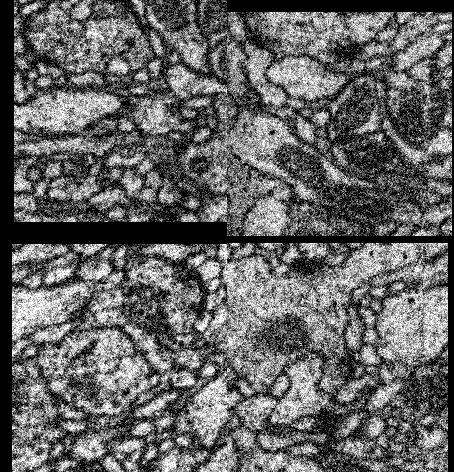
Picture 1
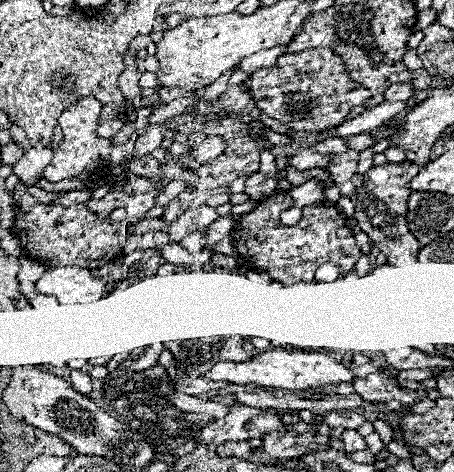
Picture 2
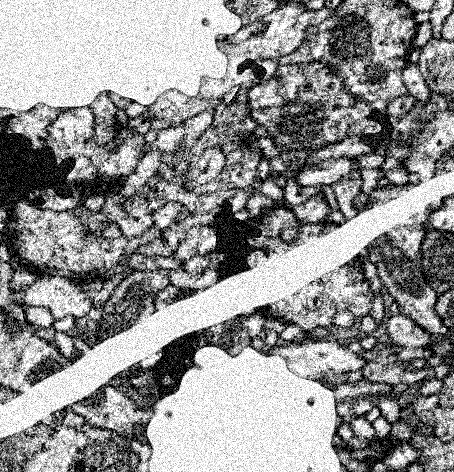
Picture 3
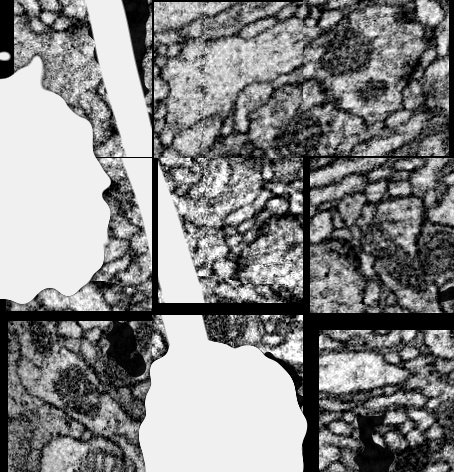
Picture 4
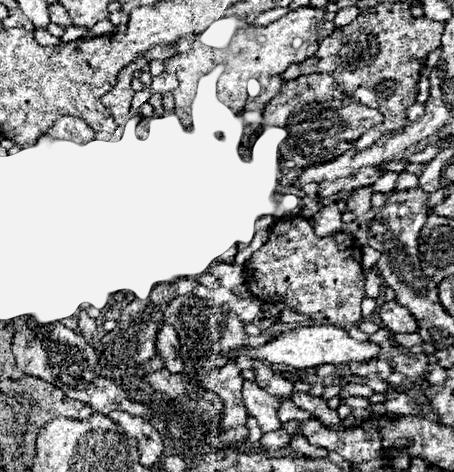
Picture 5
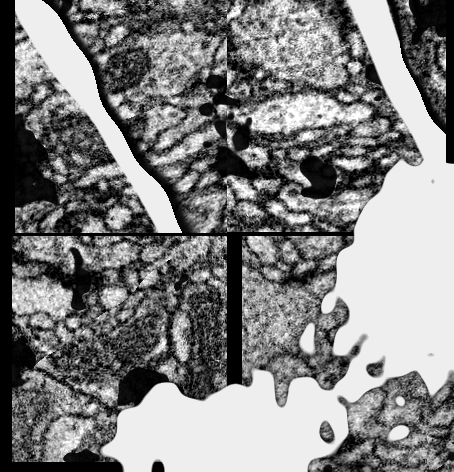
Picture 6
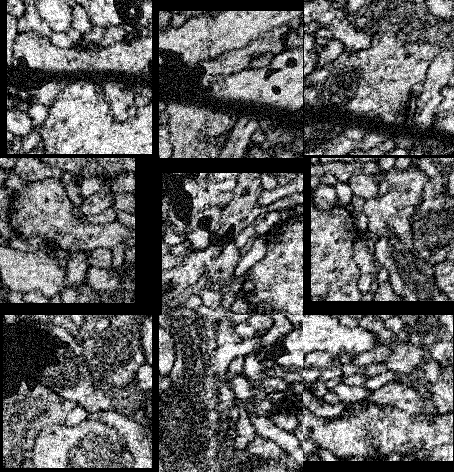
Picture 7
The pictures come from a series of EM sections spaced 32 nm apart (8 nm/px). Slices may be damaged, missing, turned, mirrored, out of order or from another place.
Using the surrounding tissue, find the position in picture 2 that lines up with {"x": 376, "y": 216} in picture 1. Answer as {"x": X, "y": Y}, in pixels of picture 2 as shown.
{"x": 155, "y": 437}

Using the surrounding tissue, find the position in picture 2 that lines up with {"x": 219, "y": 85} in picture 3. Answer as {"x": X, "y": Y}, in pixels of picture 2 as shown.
{"x": 231, "y": 55}

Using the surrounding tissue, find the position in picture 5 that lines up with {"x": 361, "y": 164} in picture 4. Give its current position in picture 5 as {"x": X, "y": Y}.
{"x": 368, "y": 158}

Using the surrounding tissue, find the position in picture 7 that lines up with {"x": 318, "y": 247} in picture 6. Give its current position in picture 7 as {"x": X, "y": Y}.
{"x": 103, "y": 16}

